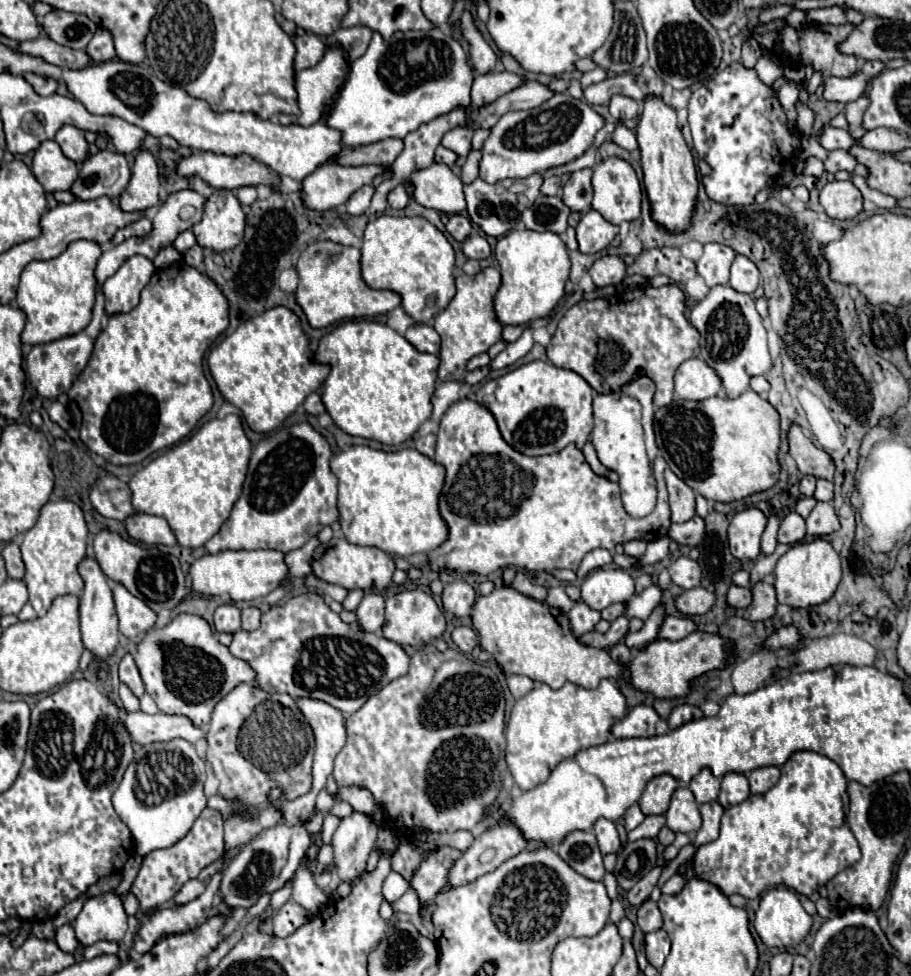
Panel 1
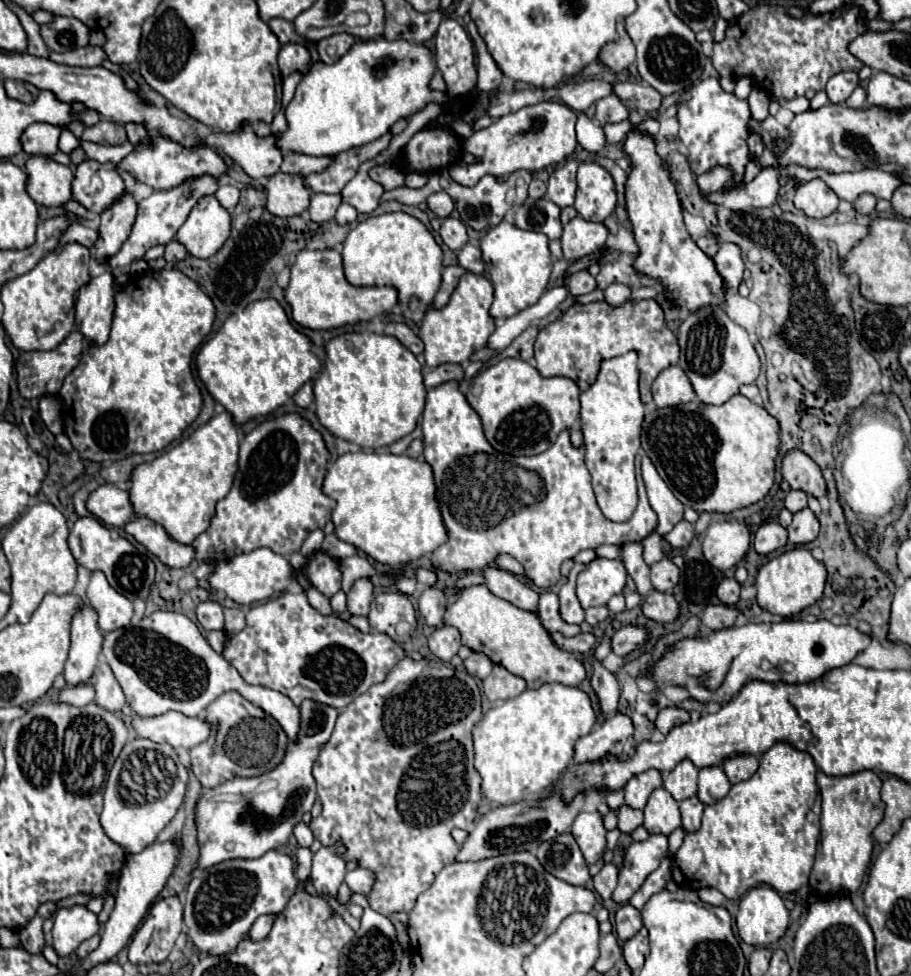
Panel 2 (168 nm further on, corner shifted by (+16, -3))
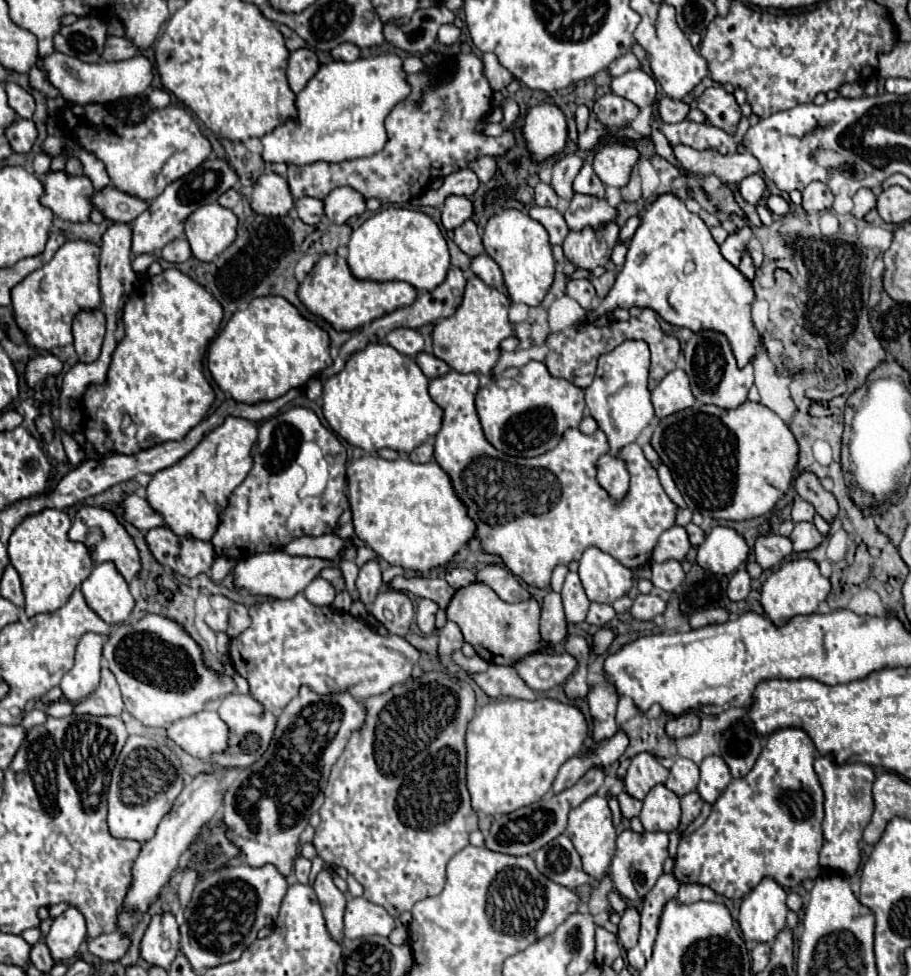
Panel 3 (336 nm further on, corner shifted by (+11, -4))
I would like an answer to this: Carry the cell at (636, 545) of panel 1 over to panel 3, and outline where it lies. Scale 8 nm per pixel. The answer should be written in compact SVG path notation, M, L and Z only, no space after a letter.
M569 573L565 583L563 583L563 607L565 607L565 615L569 623L583 623L587 617L587 609L591 605L591 601L587 599L579 575L577 573Z

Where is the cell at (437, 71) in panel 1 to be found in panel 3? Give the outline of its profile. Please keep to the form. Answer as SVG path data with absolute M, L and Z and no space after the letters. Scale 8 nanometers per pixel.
M385 53L377 57L365 57L357 61L331 61L319 67L315 77L307 83L307 87L297 95L295 107L297 117L287 119L283 125L273 129L271 133L261 137L263 143L263 159L267 163L293 163L293 165L309 165L317 161L341 163L355 157L369 157L383 149L387 141L385 119L393 111L397 103L409 97L411 85L407 81L407 73L403 69L403 59L395 53Z

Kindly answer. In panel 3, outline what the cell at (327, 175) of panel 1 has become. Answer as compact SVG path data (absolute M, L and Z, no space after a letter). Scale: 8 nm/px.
M277 173L261 175L259 181L253 185L251 207L261 215L289 215L289 211L295 207L295 197L289 189L287 179Z

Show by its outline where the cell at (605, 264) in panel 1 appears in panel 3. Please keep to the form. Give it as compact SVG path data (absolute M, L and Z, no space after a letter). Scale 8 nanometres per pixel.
M571 279L567 283L567 295L573 297L583 309L591 309L591 303L595 297L595 287L591 285L589 279Z

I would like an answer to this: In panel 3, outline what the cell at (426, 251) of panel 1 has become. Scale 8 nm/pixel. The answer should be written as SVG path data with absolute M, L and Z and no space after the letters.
M389 207L357 227L349 241L347 255L353 277L367 281L405 281L417 291L433 291L449 271L447 241L437 223L419 211Z

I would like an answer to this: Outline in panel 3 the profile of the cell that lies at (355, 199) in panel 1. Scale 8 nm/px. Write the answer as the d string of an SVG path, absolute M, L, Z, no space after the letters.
M313 197L297 199L295 201L295 211L301 217L301 221L307 223L307 225L317 225L325 217L323 201L321 199L313 199Z

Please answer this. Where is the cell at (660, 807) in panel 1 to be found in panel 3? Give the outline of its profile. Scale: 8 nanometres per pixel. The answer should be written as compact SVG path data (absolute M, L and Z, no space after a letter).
M639 753L631 759L631 767L625 777L625 789L631 797L643 801L645 795L659 783L665 783L669 777L669 771L659 765L657 757L649 753Z

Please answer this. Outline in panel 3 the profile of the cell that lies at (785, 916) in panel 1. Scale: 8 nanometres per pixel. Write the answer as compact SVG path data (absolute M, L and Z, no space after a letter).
M763 879L743 897L739 925L747 941L771 943L785 929L789 911L785 897L785 889L773 879Z

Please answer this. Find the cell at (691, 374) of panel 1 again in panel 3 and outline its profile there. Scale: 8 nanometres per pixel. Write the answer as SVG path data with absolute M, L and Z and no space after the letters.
M673 369L651 393L651 401L657 417L667 417L695 403L689 377L683 369Z

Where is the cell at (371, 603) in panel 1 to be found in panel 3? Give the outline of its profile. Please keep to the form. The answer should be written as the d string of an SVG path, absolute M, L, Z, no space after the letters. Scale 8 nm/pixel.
M369 561L365 563L361 569L359 569L359 577L357 577L357 591L355 591L355 597L365 605L369 607L377 593L381 591L381 567L377 561Z

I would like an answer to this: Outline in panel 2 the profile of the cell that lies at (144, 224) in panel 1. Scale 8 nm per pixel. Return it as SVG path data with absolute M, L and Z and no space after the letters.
M70 224L70 226L66 228L66 232L60 236L58 246L64 246L64 244L68 244L68 242L78 242L78 244L82 244L82 246L86 246L86 248L94 248L96 238L98 238L98 232L96 232L96 230L86 228L86 226L82 226L82 224Z

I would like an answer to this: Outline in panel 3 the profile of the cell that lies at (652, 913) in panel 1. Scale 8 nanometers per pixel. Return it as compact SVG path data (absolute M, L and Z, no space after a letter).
M627 907L625 913L621 915L617 937L619 937L619 941L625 949L631 949L633 945L637 945L637 939L639 939L639 911L635 907Z

